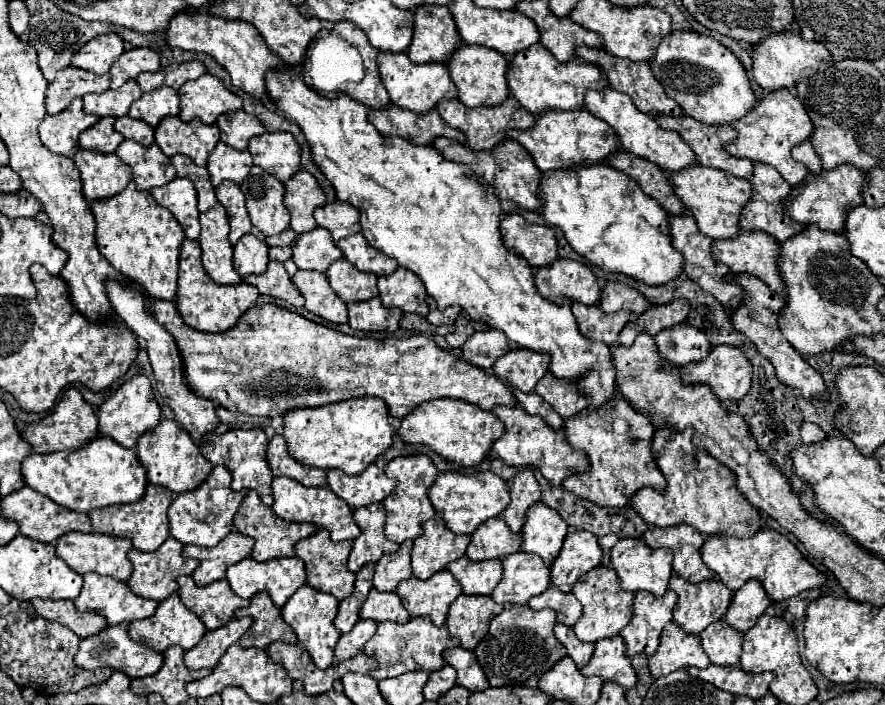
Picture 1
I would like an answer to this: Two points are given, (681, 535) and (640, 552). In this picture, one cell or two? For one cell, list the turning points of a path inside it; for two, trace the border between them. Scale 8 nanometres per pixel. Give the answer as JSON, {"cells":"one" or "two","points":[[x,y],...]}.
{"cells":"two","points":[[642,538],[643,542],[651,548],[670,548],[670,551],[673,553],[672,567],[674,573]]}

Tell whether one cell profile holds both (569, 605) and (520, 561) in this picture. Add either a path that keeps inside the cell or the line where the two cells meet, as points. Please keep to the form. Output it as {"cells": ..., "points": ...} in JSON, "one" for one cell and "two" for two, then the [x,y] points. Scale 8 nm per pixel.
{"cells":"two","points":[[528,605],[529,600],[533,598],[533,596],[544,594],[547,591],[547,588],[550,588],[552,585]]}

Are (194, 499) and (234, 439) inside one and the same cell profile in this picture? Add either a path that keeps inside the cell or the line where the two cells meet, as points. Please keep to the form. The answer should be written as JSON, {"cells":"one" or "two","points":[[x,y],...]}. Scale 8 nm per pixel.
{"cells":"two","points":[[214,467],[218,465],[223,465],[227,467],[227,470],[229,470],[230,475],[232,476],[231,488],[235,492],[248,491]]}

